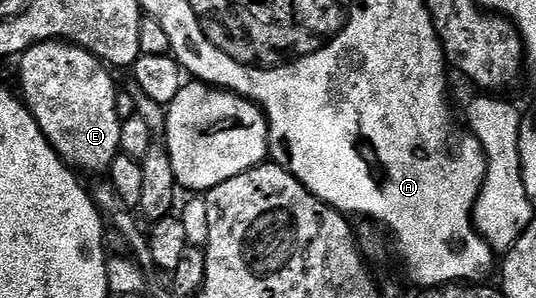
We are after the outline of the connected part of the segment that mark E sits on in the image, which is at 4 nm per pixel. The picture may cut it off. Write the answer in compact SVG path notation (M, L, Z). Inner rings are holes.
M62 40L36 42L19 57L19 62L22 100L42 128L48 142L55 147L56 153L69 164L76 162L90 172L105 173L121 153L123 126L123 119L118 116L117 110L119 89L110 74L112 72L95 54Z

